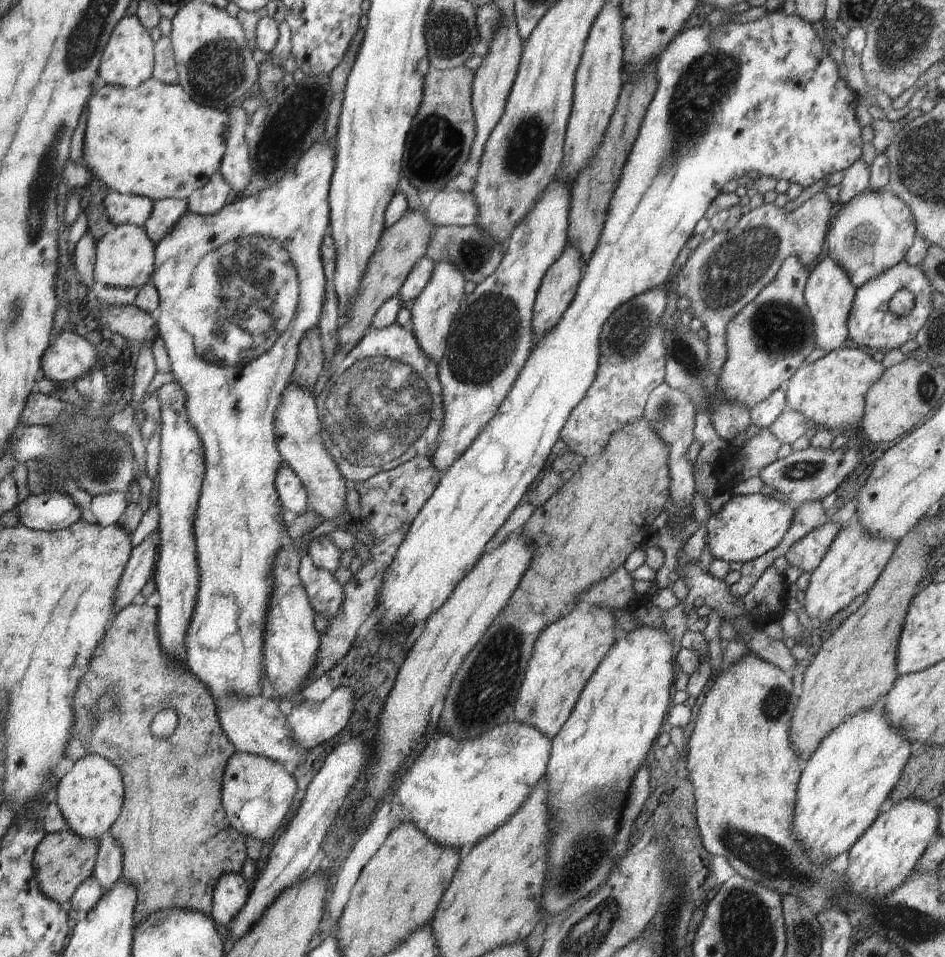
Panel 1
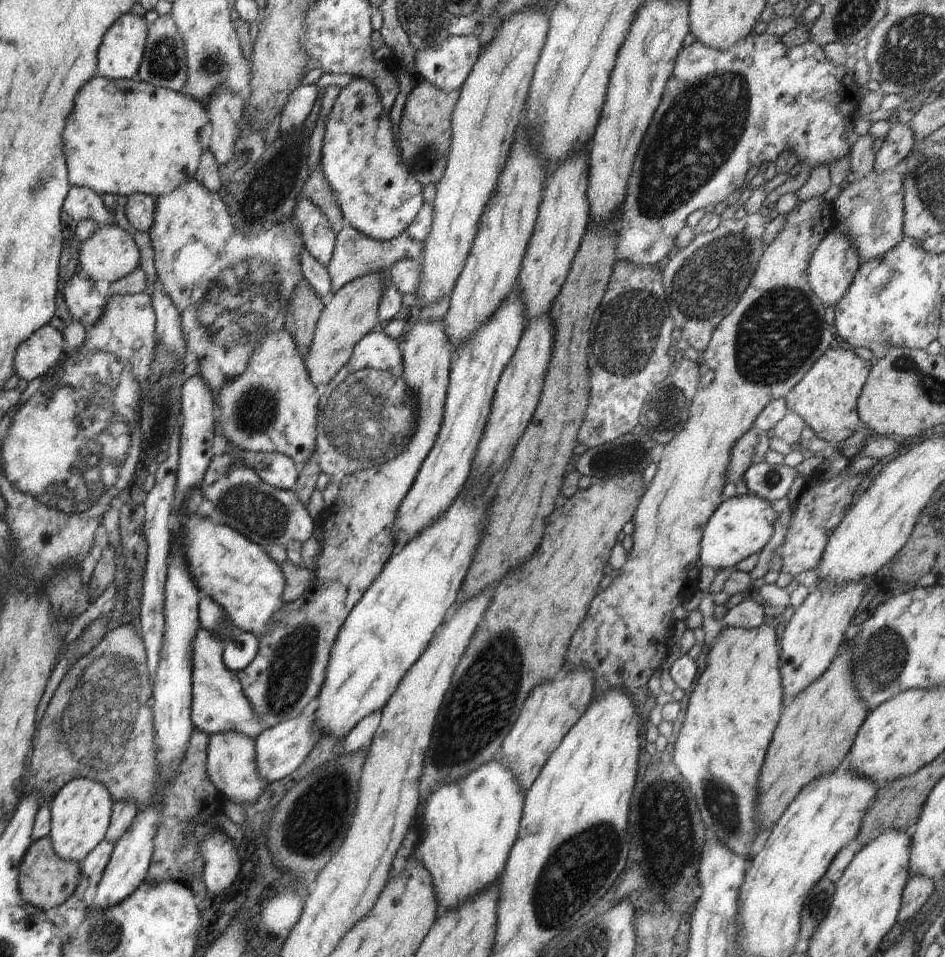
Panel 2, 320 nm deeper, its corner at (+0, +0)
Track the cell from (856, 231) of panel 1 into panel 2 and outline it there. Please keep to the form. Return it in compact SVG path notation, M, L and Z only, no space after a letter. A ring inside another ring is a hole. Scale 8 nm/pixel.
M872 172L862 180L850 180L849 186L846 186L840 194L842 196L852 196L856 204L852 204L852 214L846 218L846 226L850 228L850 234L847 234L848 240L854 242L856 252L861 263L870 262L874 259L882 259L890 250L896 248L905 238L904 235L904 204L903 204L903 175L896 172Z

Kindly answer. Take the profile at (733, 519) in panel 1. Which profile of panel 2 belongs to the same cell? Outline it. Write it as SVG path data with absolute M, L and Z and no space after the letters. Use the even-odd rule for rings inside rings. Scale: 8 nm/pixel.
M748 493L724 501L708 519L700 541L700 562L702 566L722 569L736 566L742 560L760 553L770 542L774 526L778 522L772 503Z

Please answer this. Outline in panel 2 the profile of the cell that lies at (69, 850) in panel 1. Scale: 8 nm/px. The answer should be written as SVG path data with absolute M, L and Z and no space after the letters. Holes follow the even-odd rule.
M44 837L33 842L26 851L19 866L19 891L24 902L37 909L47 911L54 906L64 904L79 884L81 876L80 864L65 861L56 856L51 838Z

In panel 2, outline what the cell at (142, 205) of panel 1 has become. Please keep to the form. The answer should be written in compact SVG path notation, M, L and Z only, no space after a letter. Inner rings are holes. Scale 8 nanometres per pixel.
M71 187L64 199L63 210L78 223L91 220L100 227L115 224L115 216L104 206L101 195L86 187Z

